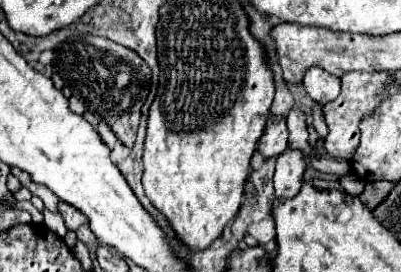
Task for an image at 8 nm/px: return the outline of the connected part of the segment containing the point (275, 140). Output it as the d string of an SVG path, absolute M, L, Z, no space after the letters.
M271 117L271 121L269 121L265 133L263 133L263 137L259 139L257 149L259 149L259 153L265 159L279 157L279 153L287 149L287 127L285 127L283 119Z

